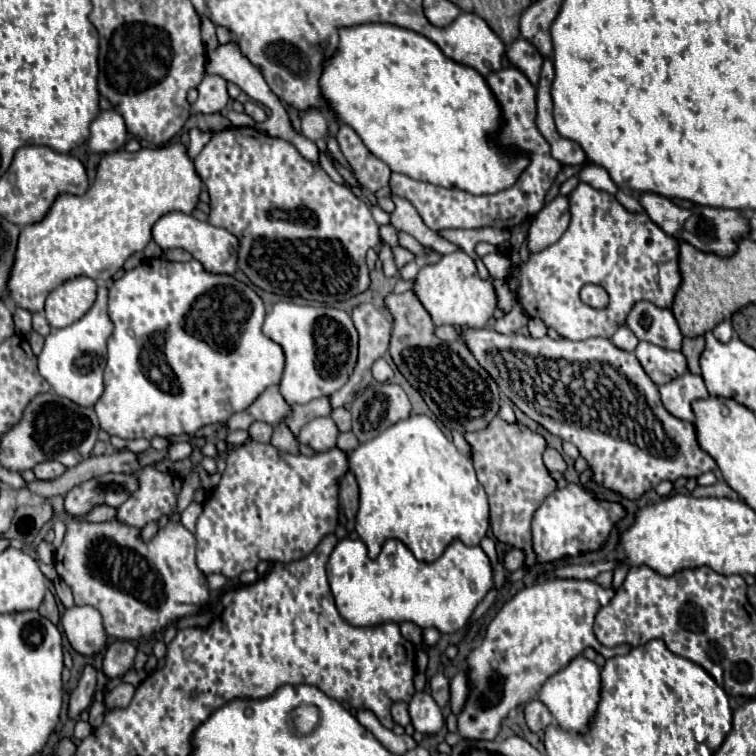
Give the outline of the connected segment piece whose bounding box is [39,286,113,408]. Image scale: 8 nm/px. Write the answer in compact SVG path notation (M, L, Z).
M107 288L97 290L97 300L91 310L75 324L59 330L51 330L45 338L43 352L39 354L39 374L49 382L55 394L67 396L79 406L91 408L103 394L103 370L105 370L105 342L113 332L107 316Z

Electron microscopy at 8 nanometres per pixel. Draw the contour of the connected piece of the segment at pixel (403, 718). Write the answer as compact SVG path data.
M395 702L393 708L391 708L391 714L393 714L393 720L401 726L407 726L411 724L411 716L409 716L409 708L407 708L407 702Z

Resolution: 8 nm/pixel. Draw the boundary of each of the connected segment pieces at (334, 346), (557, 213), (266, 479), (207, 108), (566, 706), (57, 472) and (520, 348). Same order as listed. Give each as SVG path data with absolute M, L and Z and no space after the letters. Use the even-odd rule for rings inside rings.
M277 302L265 316L263 334L275 340L285 352L285 372L281 378L281 394L289 404L307 404L315 398L329 396L345 386L357 364L357 330L347 312L329 306L299 306L293 302Z
M557 196L531 222L527 234L529 254L541 252L547 246L555 244L563 236L567 226L569 226L569 204L565 196Z
M247 440L233 448L227 456L227 468L221 474L221 482L213 490L211 498L203 504L203 512L197 520L197 566L203 574L223 574L237 578L243 570L255 570L261 560L291 562L299 560L315 550L315 546L331 532L335 532L337 520L337 496L339 482L349 472L347 454L339 448L317 452L313 456L281 452L271 444L259 444Z
M205 74L197 90L199 90L199 98L193 104L193 112L203 112L203 114L221 112L229 102L227 80L223 80L217 74Z
M579 656L579 658L571 660L571 664L565 670L547 678L547 682L541 686L539 700L549 708L551 716L555 718L555 722L561 730L569 732L571 736L581 734L581 736L585 736L587 742L591 742L589 728L597 714L597 706L601 702L601 670L597 668L595 662Z
M55 460L37 464L37 466L33 468L37 480L53 480L53 478L59 478L65 470L67 470L67 468L65 468L63 464L59 464L59 462L55 462Z
M463 328L463 342L465 346L469 348L469 352L475 356L475 360L489 372L489 376L497 382L499 390L521 410L525 412L529 418L533 418L535 422L539 422L543 428L547 428L551 434L559 436L561 440L567 440L567 442L573 442L581 456L589 462L589 466L593 468L593 478L597 484L609 488L609 490L615 490L619 492L621 496L625 498L639 498L643 492L655 488L659 482L663 480L677 480L681 476L685 478L697 478L705 472L715 472L717 464L715 460L703 452L697 444L697 438L695 438L695 428L691 422L683 422L683 420L677 420L675 416L671 416L663 404L661 404L661 398L659 398L659 392L657 392L657 386L653 384L653 380L645 374L643 366L639 364L637 356L633 352L625 352L621 348L617 348L611 340L607 338L587 338L587 340L581 340L581 342L573 342L573 340L567 340L567 338L561 338L561 340L551 340L549 336L543 336L543 338L531 338L531 336L521 336L521 334L499 334L491 328Z

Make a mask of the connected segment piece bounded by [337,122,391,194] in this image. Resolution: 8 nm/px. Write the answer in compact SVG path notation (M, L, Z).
M339 122L337 142L345 160L351 166L355 180L365 190L375 194L379 188L389 184L389 176L391 176L389 166L369 152L369 148L363 144L363 140L357 136L357 132L351 126Z

